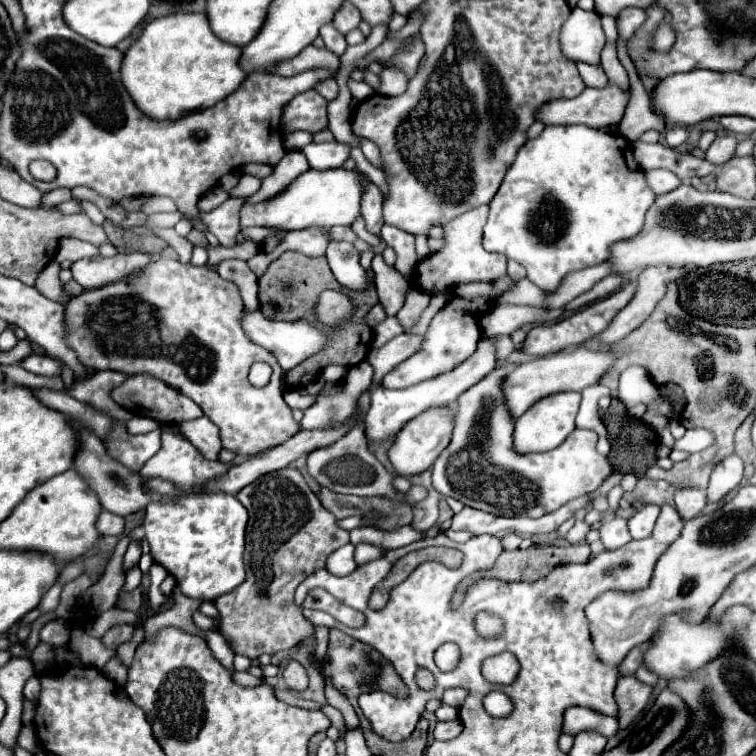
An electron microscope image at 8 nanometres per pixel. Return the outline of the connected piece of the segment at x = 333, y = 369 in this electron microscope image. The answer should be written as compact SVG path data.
M329 365L323 371L323 377L326 382L339 382L345 378L348 369L342 367L342 365Z

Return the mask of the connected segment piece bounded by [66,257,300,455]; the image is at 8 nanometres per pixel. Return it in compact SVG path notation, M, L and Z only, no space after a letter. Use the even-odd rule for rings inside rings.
M160 257L136 273L136 283L116 281L100 289L82 291L78 297L74 297L72 303L66 305L66 339L68 345L76 351L80 363L86 367L92 367L96 371L112 369L128 375L148 373L164 381L168 387L178 389L194 403L198 403L204 415L220 429L224 449L236 451L238 455L256 455L294 437L300 431L300 423L294 421L292 409L282 397L284 371L278 367L276 359L268 355L268 351L262 351L262 347L248 339L242 329L242 313L244 303L236 283L222 279L210 267L194 267L190 263L184 265L180 261ZM80 325L92 325L92 345L90 337L86 335L86 329L90 327ZM256 361L264 361L272 367L270 385L262 389L256 389L248 381L248 371Z

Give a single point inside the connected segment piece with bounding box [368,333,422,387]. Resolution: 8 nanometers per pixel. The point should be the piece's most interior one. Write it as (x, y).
(395, 351)

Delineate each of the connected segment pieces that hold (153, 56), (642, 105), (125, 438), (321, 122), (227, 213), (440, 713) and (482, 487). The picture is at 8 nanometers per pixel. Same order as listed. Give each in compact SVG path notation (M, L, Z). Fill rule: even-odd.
M176 13L154 19L146 25L140 39L126 51L122 79L124 87L128 87L128 93L132 95L140 111L158 121L178 119L186 113L208 109L222 101L224 97L228 97L230 93L234 93L248 77L248 71L240 65L240 57L242 57L240 47L226 43L214 35L206 13Z
M617 39L617 54L620 62L628 73L631 90L628 111L626 111L624 119L622 119L622 123L618 125L618 133L620 133L624 139L628 139L628 141L634 143L636 139L640 139L640 135L642 135L644 131L648 131L648 129L664 131L666 125L664 125L662 119L650 109L650 96L646 93L628 55L626 41Z
M116 421L116 431L112 431L112 443L106 445L114 459L120 459L132 471L140 471L142 465L160 449L160 429L144 435L128 435L126 423Z
M304 91L286 105L286 117L282 113L282 131L290 133L296 129L318 133L328 127L328 101L318 91Z
M230 197L224 201L218 209L214 211L200 211L200 221L216 235L220 245L232 247L236 245L236 235L240 233L240 207L244 199L234 199Z
M442 703L442 705L436 709L436 717L438 717L438 721L454 721L454 719L458 719L458 709Z
M500 365L492 375L486 375L480 383L470 387L458 397L458 413L456 425L450 445L440 453L440 457L432 465L432 485L444 497L454 497L468 507L476 507L480 511L500 515L500 517L542 517L544 513L552 513L562 507L568 499L576 499L594 491L602 485L602 481L612 473L612 465L606 457L596 451L598 435L588 429L574 429L562 445L544 453L526 453L520 455L514 451L514 419L504 403L502 383L504 377L514 369L514 365Z

